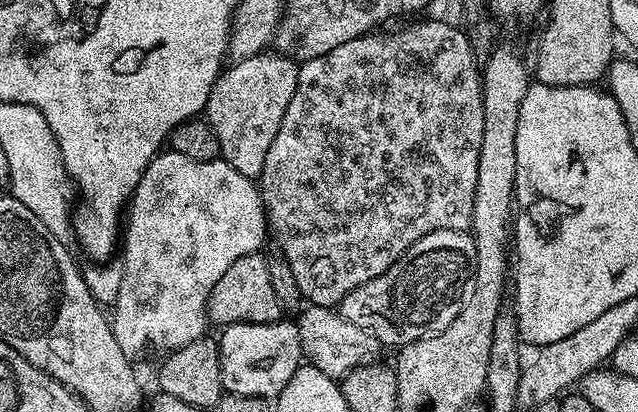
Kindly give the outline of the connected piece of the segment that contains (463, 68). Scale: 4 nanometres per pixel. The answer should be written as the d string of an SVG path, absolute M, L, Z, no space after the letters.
M423 20L420 24L411 24L408 28L399 28L396 32L387 32L384 36L380 34L368 34L361 38L353 38L353 42L345 42L337 46L337 50L329 50L329 54L321 54L321 58L304 60L299 64L299 73L297 74L297 90L293 90L293 98L289 98L289 110L285 110L285 118L281 118L281 126L277 130L277 138L273 138L273 146L269 146L269 154L265 154L265 166L263 175L258 177L260 193L263 197L263 209L267 211L267 227L270 235L275 236L279 243L278 251L289 262L293 269L293 274L297 277L297 286L301 286L301 294L308 305L318 306L320 308L329 308L338 306L353 290L365 286L365 282L373 282L393 262L397 262L406 252L425 234L433 234L433 230L457 230L466 232L470 229L473 218L473 194L477 194L477 158L481 158L481 134L485 130L485 114L483 113L483 82L481 79L481 66L475 61L475 48L471 45L470 38L462 27L454 28L451 24L446 24L443 20Z

